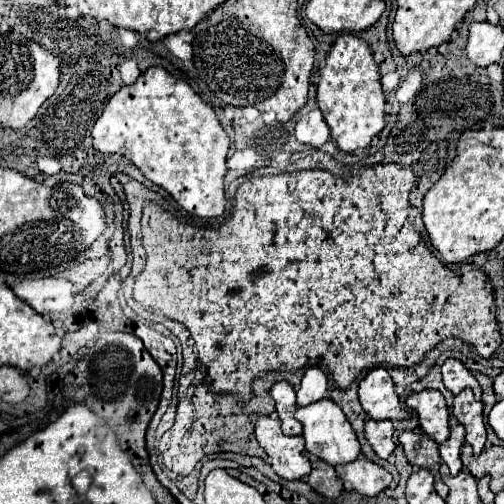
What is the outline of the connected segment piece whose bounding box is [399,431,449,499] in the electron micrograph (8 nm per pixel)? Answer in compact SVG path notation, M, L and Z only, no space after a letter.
M405 431L399 435L399 443L403 445L405 457L411 465L429 469L435 475L435 491L445 499L449 489L447 485L439 479L439 445L427 437L423 431Z

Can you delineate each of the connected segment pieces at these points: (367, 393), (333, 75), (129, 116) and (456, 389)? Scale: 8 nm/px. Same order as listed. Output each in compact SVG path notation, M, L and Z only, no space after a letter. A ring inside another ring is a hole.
M377 367L359 383L359 401L371 419L405 419L407 411L395 393L391 375Z
M339 35L319 73L321 83L317 87L317 105L331 129L331 137L337 141L337 147L349 153L359 147L367 147L385 125L385 95L379 81L381 75L367 43L355 35Z
M149 67L145 73L139 75L139 79L137 79L133 85L121 87L121 89L111 97L111 101L107 103L103 115L95 121L91 135L93 135L93 147L95 147L97 151L101 151L101 153L119 153L119 155L129 157L129 161L131 161L133 165L137 165L137 169L139 169L149 181L153 181L155 185L163 187L163 189L165 189L185 211L189 211L191 215L197 215L197 217L219 217L219 215L223 215L225 203L227 203L225 191L223 191L223 177L225 177L225 173L227 173L225 161L227 161L227 151L229 151L229 137L227 137L227 133L223 131L223 127L221 127L221 123L219 123L215 111L213 111L207 103L203 103L201 97L199 97L185 81L175 79L175 77L169 75L163 67Z
M447 359L441 367L441 375L443 375L443 385L453 393L461 393L465 387L471 387L475 393L475 399L481 401L481 385L477 383L477 379L465 369L465 365L457 359Z

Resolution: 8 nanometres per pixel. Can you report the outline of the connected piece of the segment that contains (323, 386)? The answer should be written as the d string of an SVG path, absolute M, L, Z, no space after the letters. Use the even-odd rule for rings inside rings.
M309 367L303 373L303 379L297 389L297 405L311 405L327 395L327 377L319 367Z

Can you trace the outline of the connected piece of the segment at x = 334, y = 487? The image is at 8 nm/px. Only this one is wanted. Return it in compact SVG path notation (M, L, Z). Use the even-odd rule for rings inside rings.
M307 453L307 457L313 465L313 471L309 475L309 485L325 497L331 497L331 499L339 497L343 491L343 481L337 477L335 469L331 465L327 465L325 461L321 461L319 457L313 457L311 453Z

